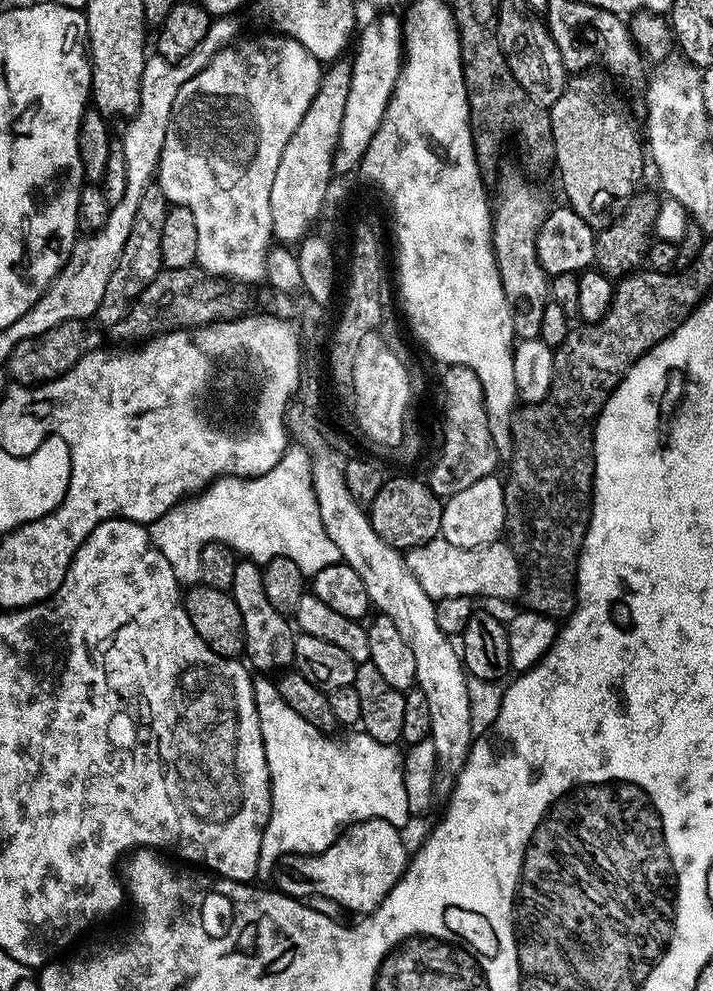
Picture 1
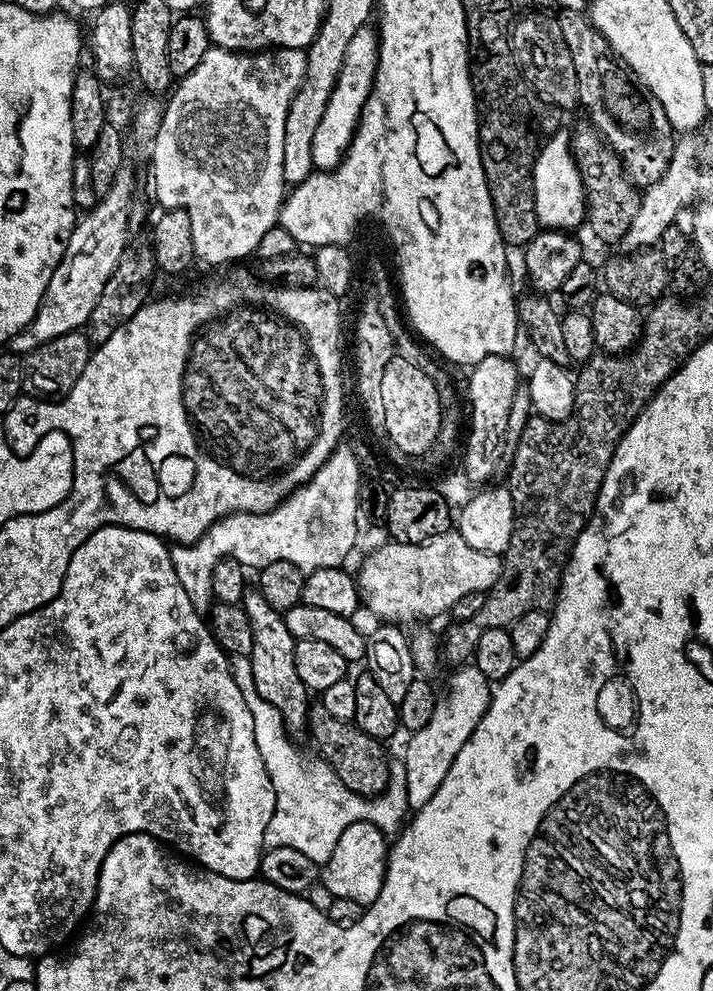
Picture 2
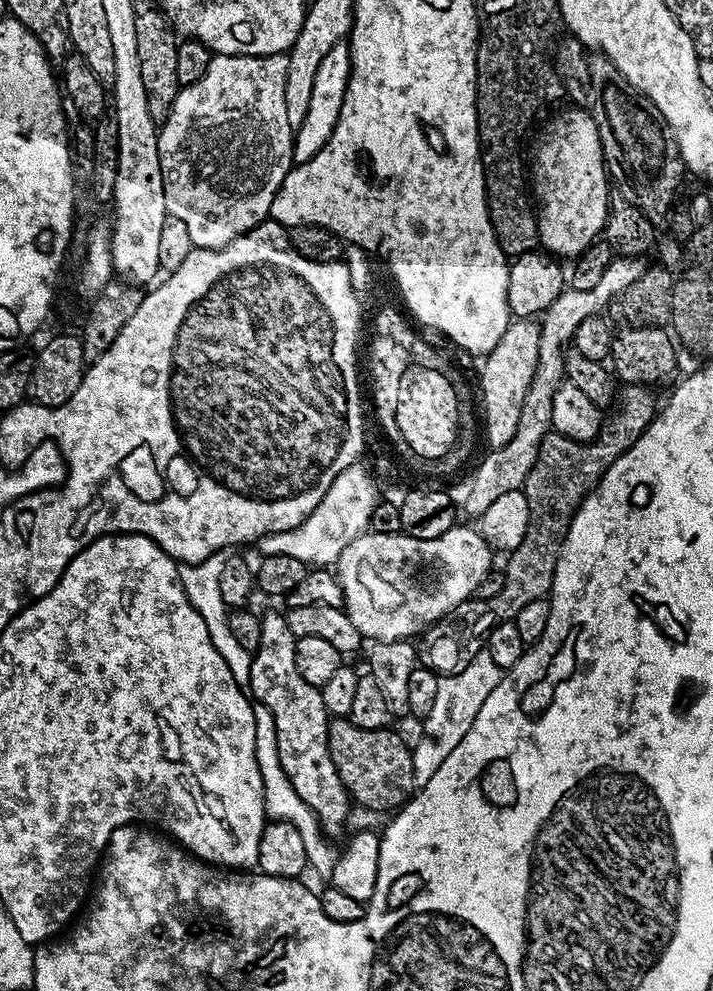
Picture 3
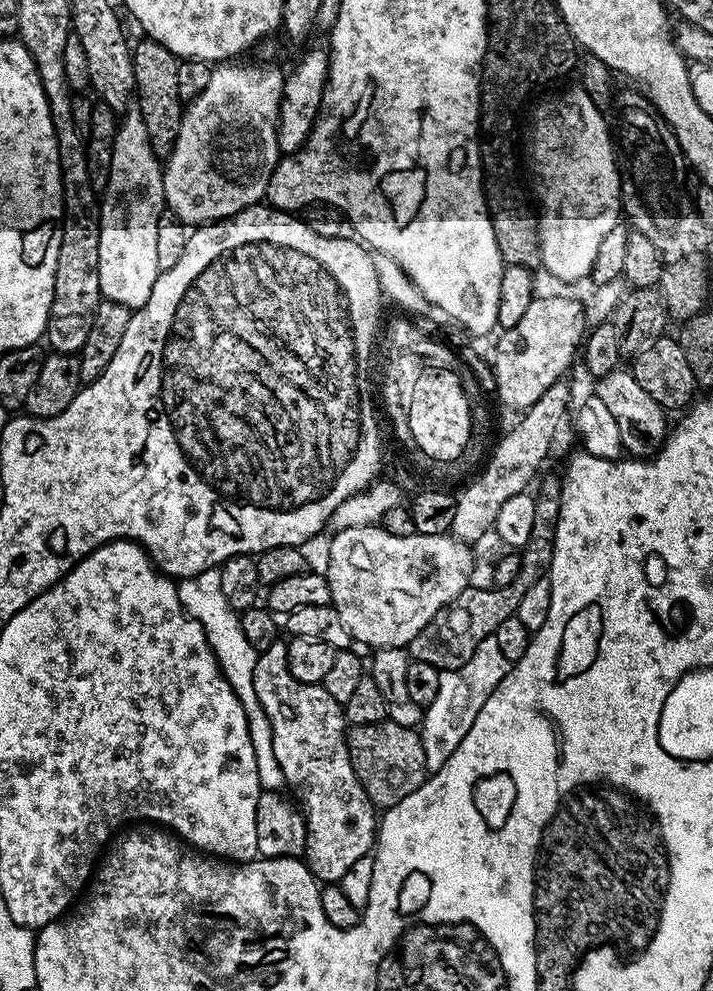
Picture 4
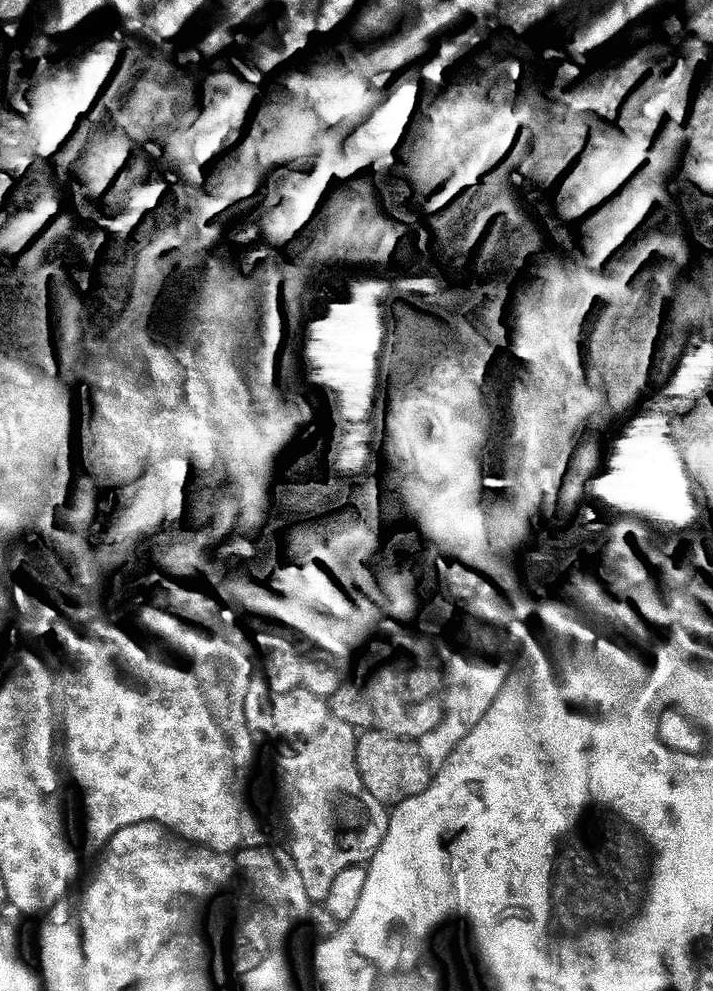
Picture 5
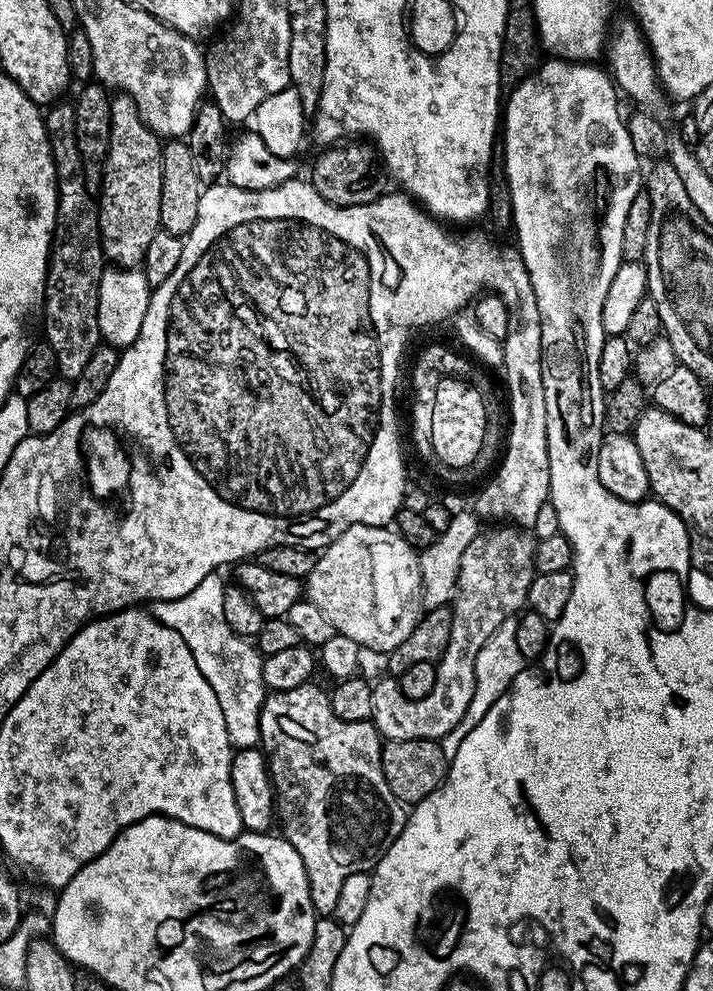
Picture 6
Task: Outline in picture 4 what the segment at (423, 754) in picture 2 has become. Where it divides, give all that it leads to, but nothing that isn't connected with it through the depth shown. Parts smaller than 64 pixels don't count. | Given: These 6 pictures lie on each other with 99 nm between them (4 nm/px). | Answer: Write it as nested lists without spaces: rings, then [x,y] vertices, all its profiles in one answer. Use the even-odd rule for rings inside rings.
[[[492,633],[478,644],[478,649],[474,650],[474,657],[466,662],[466,666],[441,671],[438,694],[423,713],[422,723],[418,728],[429,773],[437,772],[446,762],[446,758],[450,758],[450,754],[458,750],[470,726],[474,726],[474,718],[478,718],[482,706],[486,706],[486,698],[490,698],[492,691],[501,684],[511,665],[511,661],[506,658],[498,645],[496,634]]]

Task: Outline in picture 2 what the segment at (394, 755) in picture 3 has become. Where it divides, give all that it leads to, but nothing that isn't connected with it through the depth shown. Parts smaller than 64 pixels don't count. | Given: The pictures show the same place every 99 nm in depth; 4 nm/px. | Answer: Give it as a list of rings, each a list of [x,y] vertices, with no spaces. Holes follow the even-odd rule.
[[[316,702],[309,707],[306,732],[307,735],[312,735],[312,740],[320,751],[317,752],[319,759],[326,761],[351,792],[371,798],[387,789],[390,763],[384,753],[385,745],[357,728],[353,721],[334,718],[334,714],[330,714],[324,704]]]

